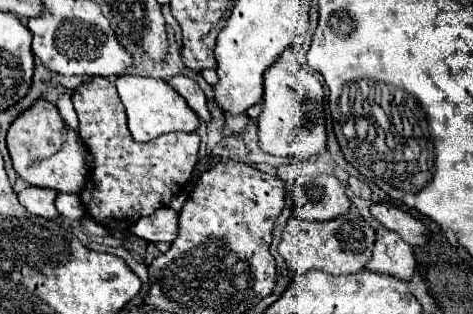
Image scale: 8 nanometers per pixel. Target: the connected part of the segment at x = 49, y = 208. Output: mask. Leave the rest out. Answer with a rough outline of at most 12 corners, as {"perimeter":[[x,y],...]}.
{"perimeter":[[26,187],[20,203],[34,215],[58,219],[58,191]]}

